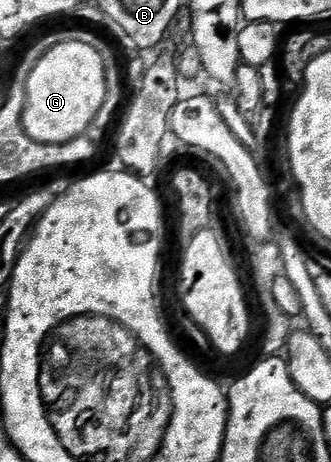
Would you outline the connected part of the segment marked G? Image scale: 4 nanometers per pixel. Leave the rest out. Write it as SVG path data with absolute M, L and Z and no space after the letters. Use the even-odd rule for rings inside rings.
M71 41L63 45L55 45L51 53L43 57L35 65L35 69L25 79L25 112L23 113L23 125L25 132L35 141L40 143L66 143L72 139L86 134L89 126L104 112L103 97L107 93L107 81L103 73L103 60L99 53L91 49L91 45Z

